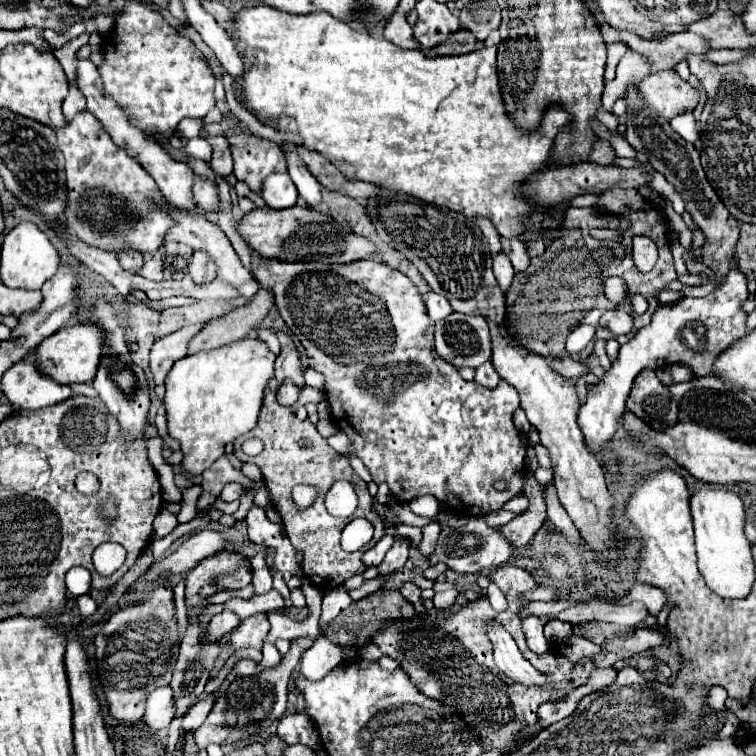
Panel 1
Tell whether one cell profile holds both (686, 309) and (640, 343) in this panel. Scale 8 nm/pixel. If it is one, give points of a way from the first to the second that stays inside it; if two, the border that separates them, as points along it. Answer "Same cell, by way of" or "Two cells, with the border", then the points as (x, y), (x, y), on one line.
Same cell, by way of (665, 321)

